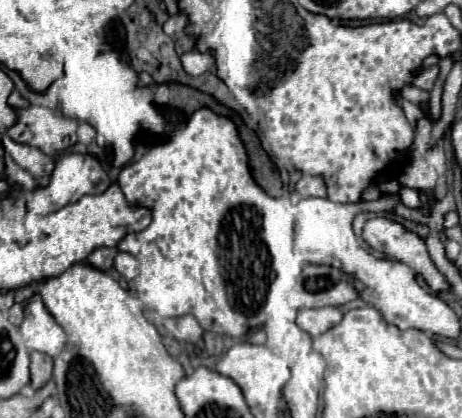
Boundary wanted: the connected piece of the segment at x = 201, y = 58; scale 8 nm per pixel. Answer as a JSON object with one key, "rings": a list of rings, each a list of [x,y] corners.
{"rings":[[[186,52],[182,56],[182,68],[190,76],[200,76],[208,70],[212,70],[212,54],[200,54],[200,52]]]}

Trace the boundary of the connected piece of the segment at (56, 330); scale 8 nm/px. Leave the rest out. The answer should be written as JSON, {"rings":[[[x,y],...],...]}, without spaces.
{"rings":[[[38,294],[26,304],[24,322],[20,326],[20,332],[30,350],[44,352],[52,358],[56,358],[66,344],[66,334],[62,326],[58,326],[58,322],[46,310]]]}

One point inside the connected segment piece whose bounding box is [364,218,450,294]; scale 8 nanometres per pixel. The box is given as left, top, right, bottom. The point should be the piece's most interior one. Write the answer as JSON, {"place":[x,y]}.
{"place":[387,236]}

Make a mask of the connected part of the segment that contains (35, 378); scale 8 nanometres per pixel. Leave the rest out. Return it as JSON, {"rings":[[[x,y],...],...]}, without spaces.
{"rings":[[[30,356],[30,384],[34,388],[44,386],[52,378],[54,360],[42,360],[44,356]]]}

